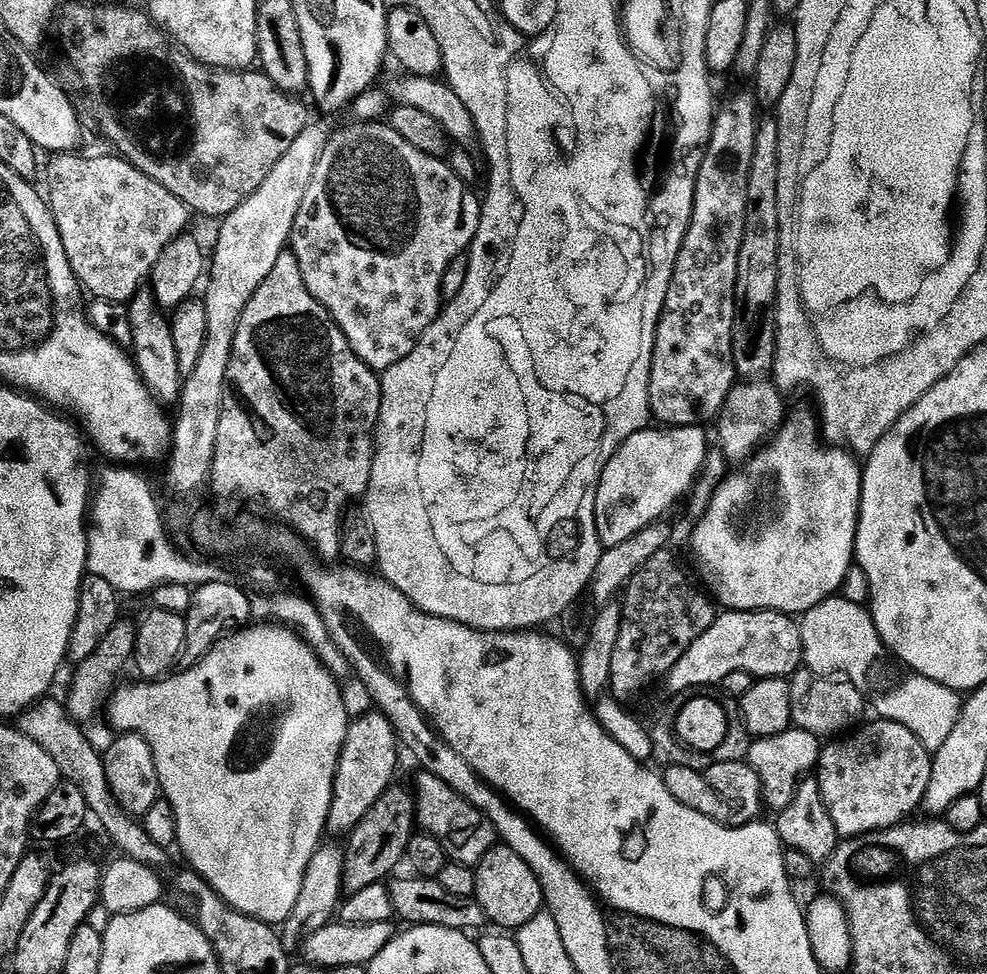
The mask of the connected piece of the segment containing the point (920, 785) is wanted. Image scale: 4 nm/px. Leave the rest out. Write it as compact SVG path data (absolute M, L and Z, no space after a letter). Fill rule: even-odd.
M883 718L877 721L864 730L859 729L850 738L853 739L848 745L831 754L826 764L822 794L826 798L825 805L834 818L836 831L845 837L877 834L905 823L913 817L910 815L921 809L932 782L934 758L921 739L901 723Z

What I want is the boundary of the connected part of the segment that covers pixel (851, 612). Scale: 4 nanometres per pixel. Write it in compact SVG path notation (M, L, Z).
M833 598L825 600L811 612L807 613L806 620L812 623L812 636L810 632L810 660L813 660L821 668L823 675L828 678L837 674L844 674L848 671L852 674L857 671L864 672L867 668L872 668L880 660L880 655L885 655L886 645L880 639L880 631L876 628L876 623L872 620L872 613L867 607L855 604L852 600L840 600Z

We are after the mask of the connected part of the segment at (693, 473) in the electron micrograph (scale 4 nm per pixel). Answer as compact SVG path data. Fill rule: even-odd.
M648 426L636 432L628 441L619 445L612 457L607 457L600 474L598 500L602 505L602 520L606 525L606 536L613 545L632 540L640 531L651 528L665 519L667 512L691 490L708 460L708 436L700 426L678 428L668 426L661 430Z

